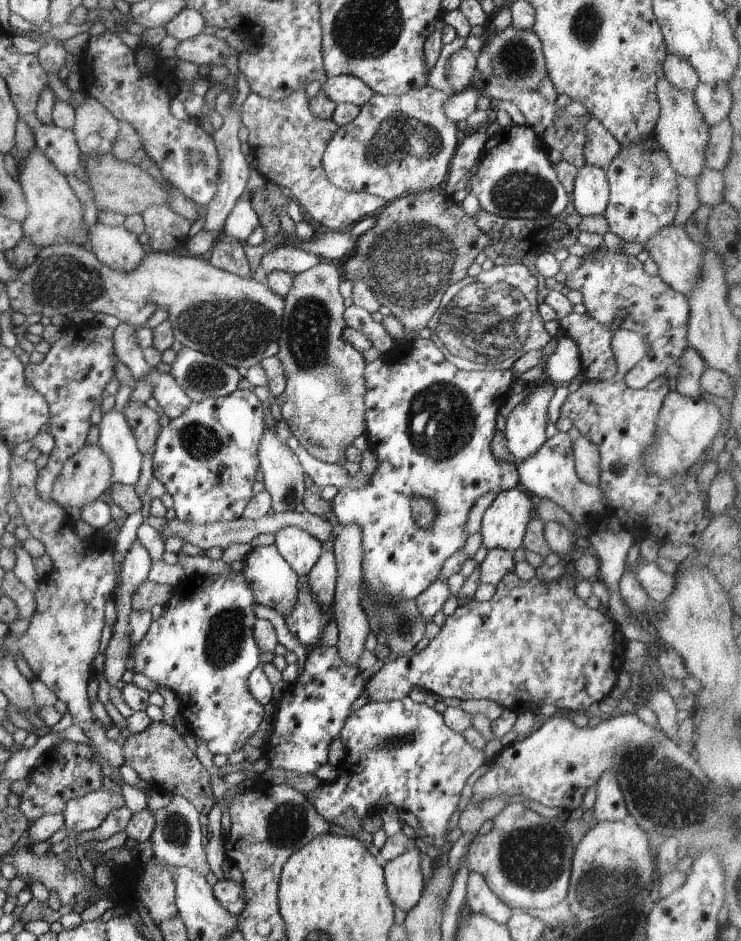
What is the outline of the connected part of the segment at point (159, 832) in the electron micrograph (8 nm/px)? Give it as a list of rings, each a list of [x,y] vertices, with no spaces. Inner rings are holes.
[[[173,795],[166,808],[156,810],[154,812],[156,826],[149,838],[152,842],[153,858],[156,858],[160,864],[190,868],[205,877],[210,872],[210,866],[206,861],[205,847],[202,846],[202,825],[198,816],[200,812],[196,807],[185,796],[180,795]]]

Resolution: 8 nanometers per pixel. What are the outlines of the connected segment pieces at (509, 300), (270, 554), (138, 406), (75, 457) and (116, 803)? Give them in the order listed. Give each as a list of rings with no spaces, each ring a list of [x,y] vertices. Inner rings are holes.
[[[512,262],[508,265],[494,265],[488,272],[482,272],[480,284],[472,278],[464,278],[452,284],[442,298],[442,306],[428,324],[432,330],[430,340],[446,360],[460,370],[510,369],[528,351],[542,350],[552,340],[538,310],[536,286],[539,281],[527,266]],[[488,314],[494,314],[494,318],[486,318]]]
[[[275,545],[263,547],[254,547],[245,557],[245,567],[242,570],[246,582],[250,584],[252,594],[254,594],[254,603],[268,606],[281,616],[285,617],[294,610],[298,600],[298,579],[299,576],[292,570],[292,567],[278,552]]]
[[[128,400],[122,414],[136,436],[136,446],[140,454],[152,454],[158,433],[162,430],[159,423],[161,414],[136,400]]]
[[[98,444],[84,445],[64,463],[60,474],[54,480],[51,498],[63,508],[74,506],[74,508],[81,509],[86,504],[94,502],[96,498],[110,488],[113,484],[111,481],[112,473],[112,462],[102,452],[102,448]]]
[[[105,788],[86,794],[72,803],[63,812],[67,836],[51,846],[53,854],[67,852],[70,844],[76,842],[76,837],[82,831],[98,828],[115,809],[125,806],[124,798],[118,793],[110,793]]]

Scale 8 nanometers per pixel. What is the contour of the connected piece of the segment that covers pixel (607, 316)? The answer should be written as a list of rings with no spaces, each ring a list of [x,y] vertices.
[[[602,247],[589,248],[582,257],[581,266],[569,272],[565,282],[570,290],[578,290],[582,294],[588,316],[600,324],[613,324],[618,312],[624,312],[619,328],[642,334],[646,338],[648,352],[624,377],[626,386],[632,390],[643,389],[655,379],[666,378],[668,366],[677,364],[689,347],[686,332],[690,316],[688,300],[658,275],[651,276],[644,272],[642,264],[634,255],[612,252]]]

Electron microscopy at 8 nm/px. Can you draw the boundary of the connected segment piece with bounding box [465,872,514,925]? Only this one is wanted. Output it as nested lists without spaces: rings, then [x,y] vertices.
[[[469,872],[466,886],[466,908],[468,911],[490,916],[496,922],[506,925],[514,910],[498,898],[478,872]]]

